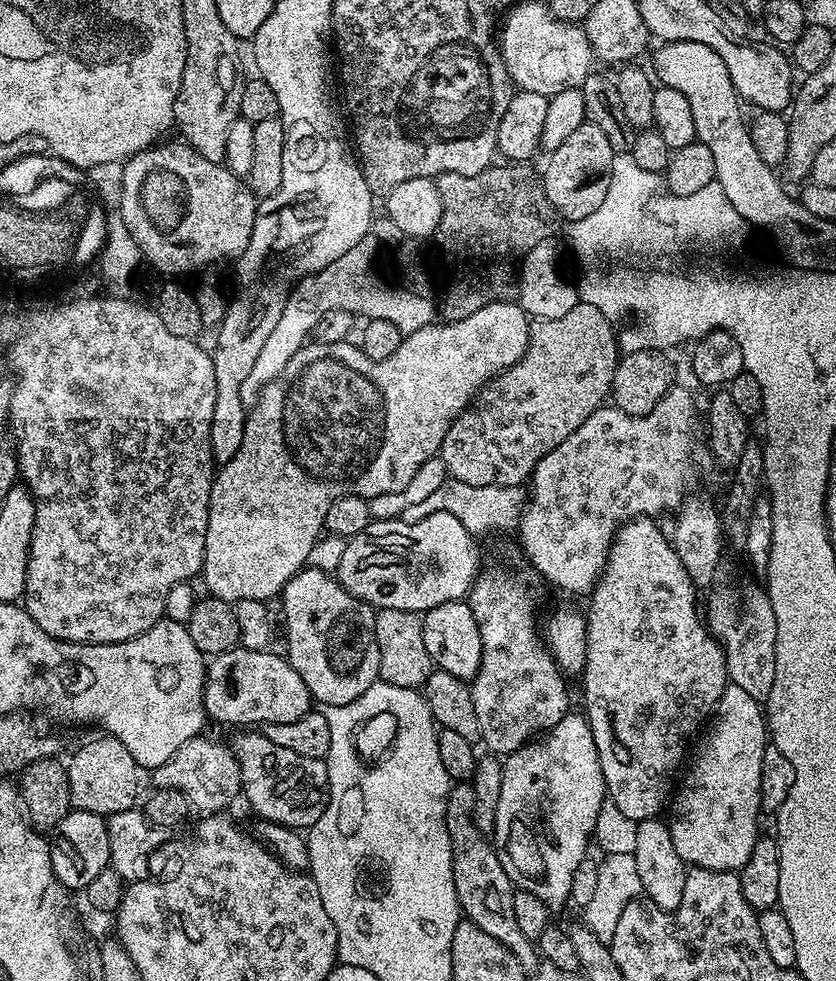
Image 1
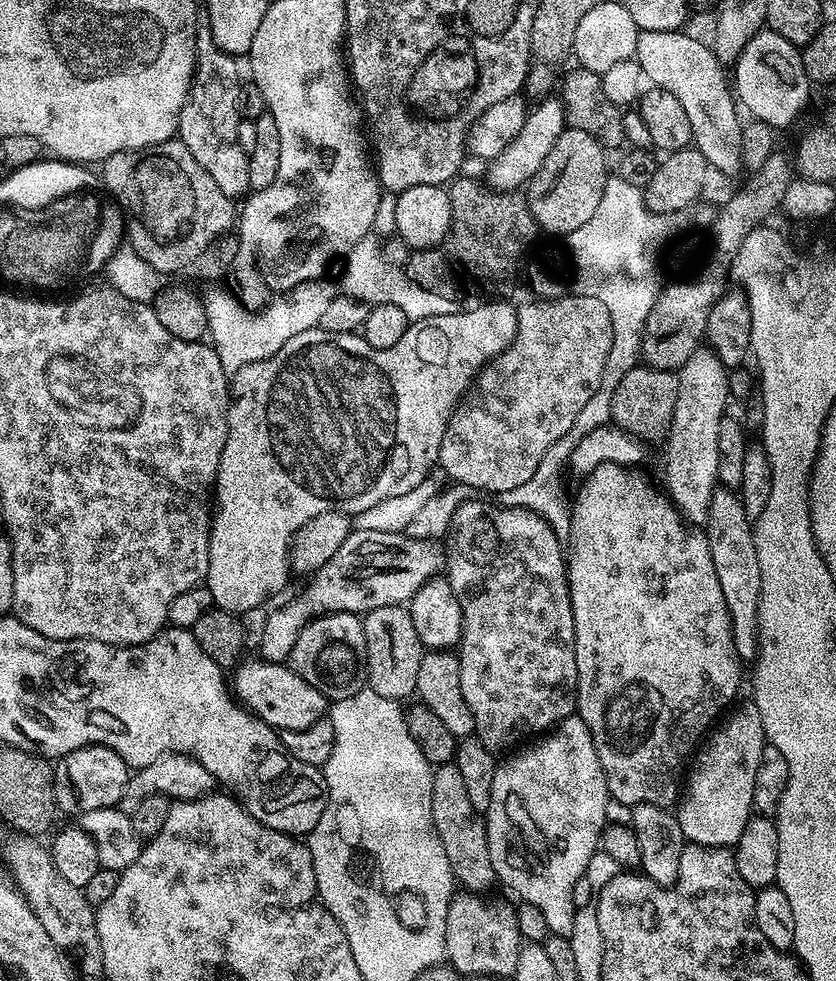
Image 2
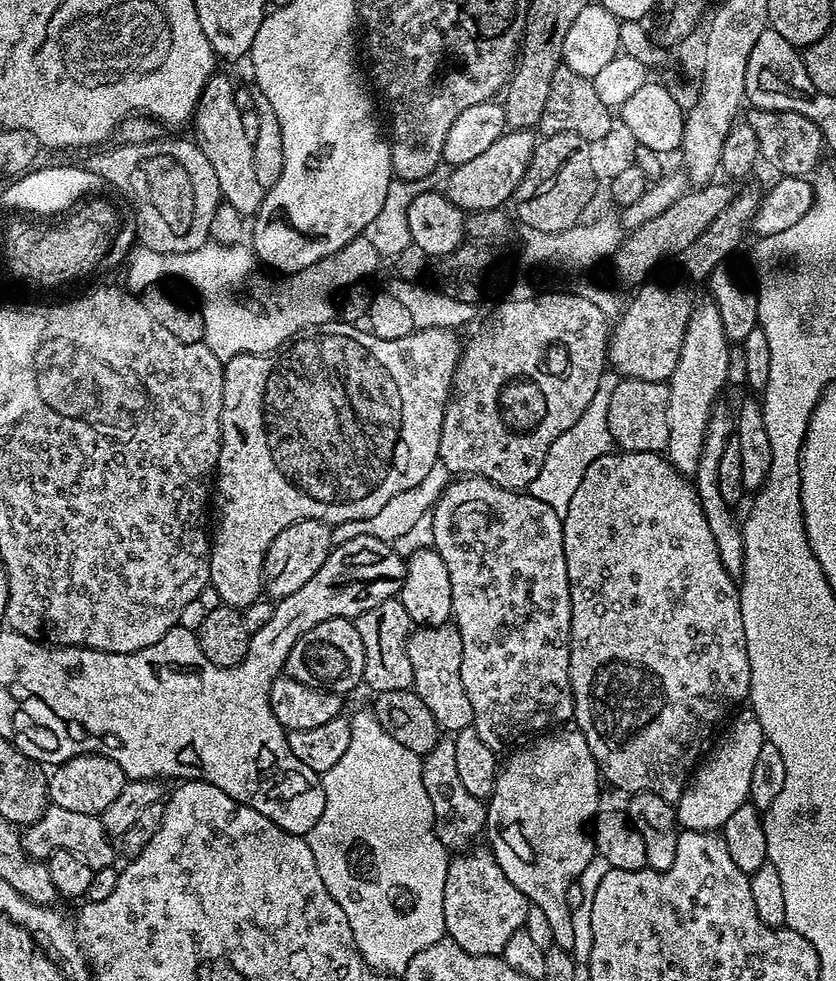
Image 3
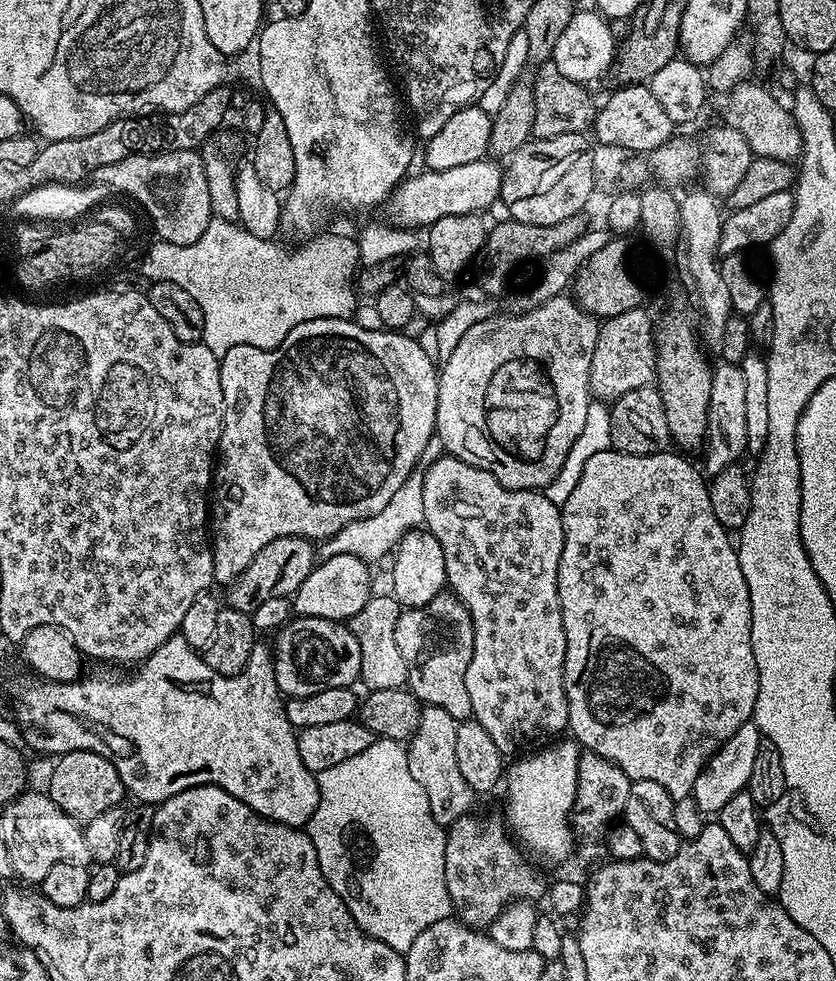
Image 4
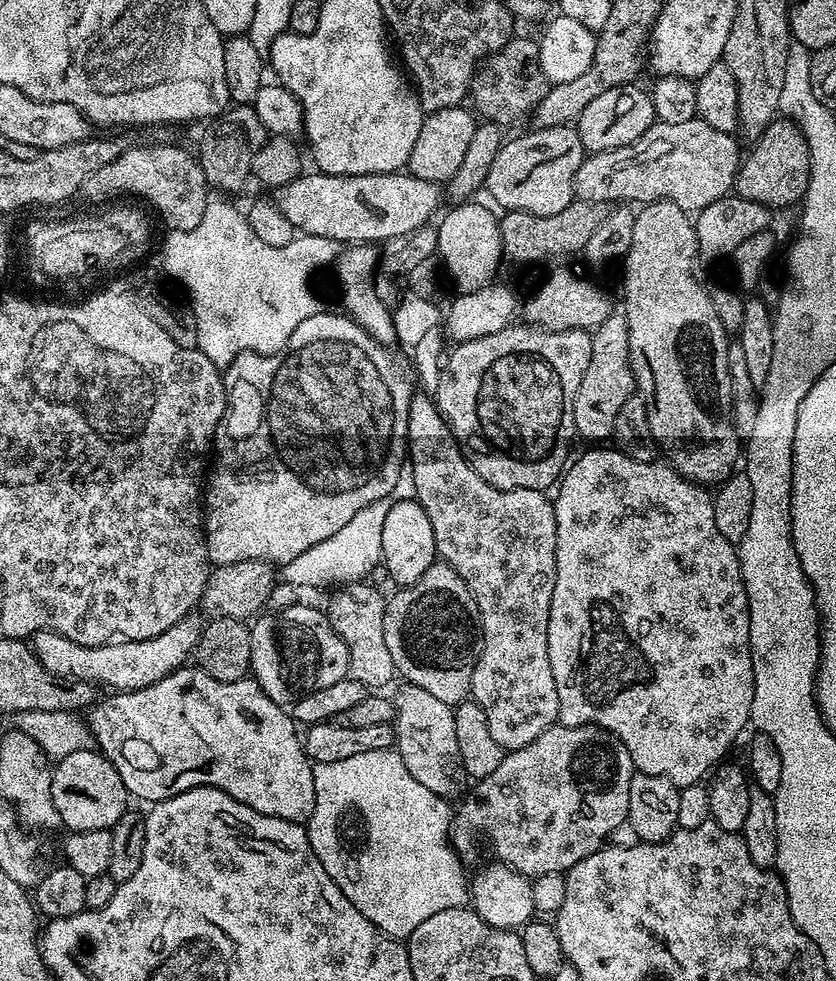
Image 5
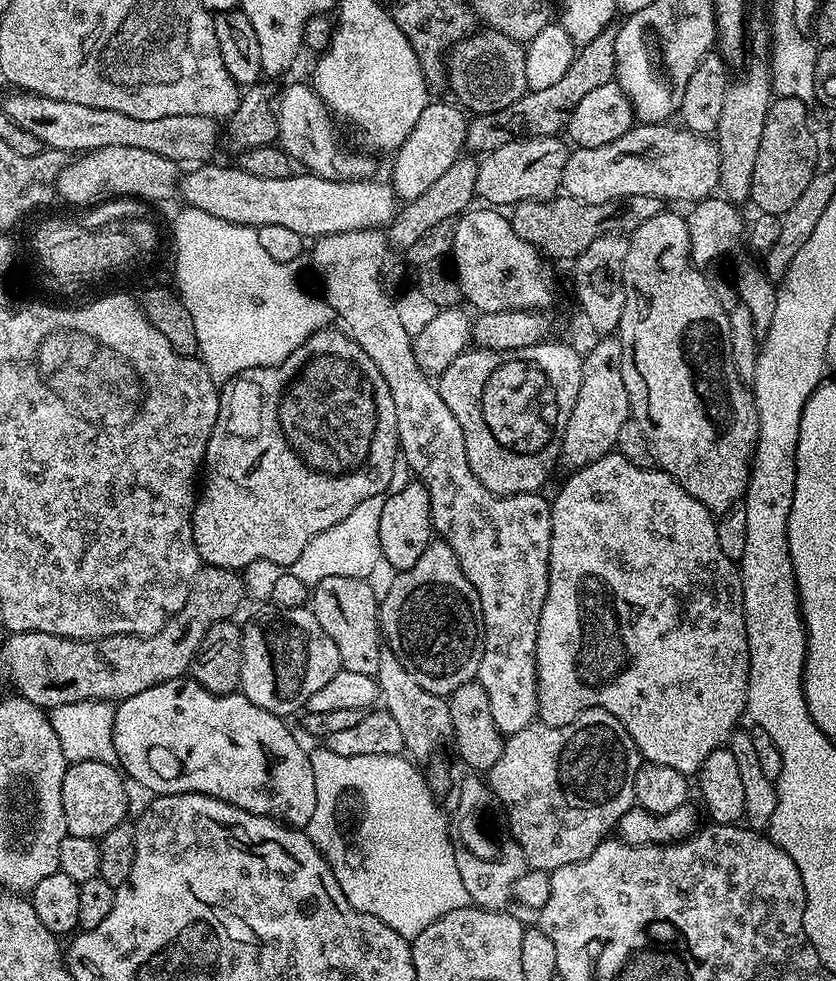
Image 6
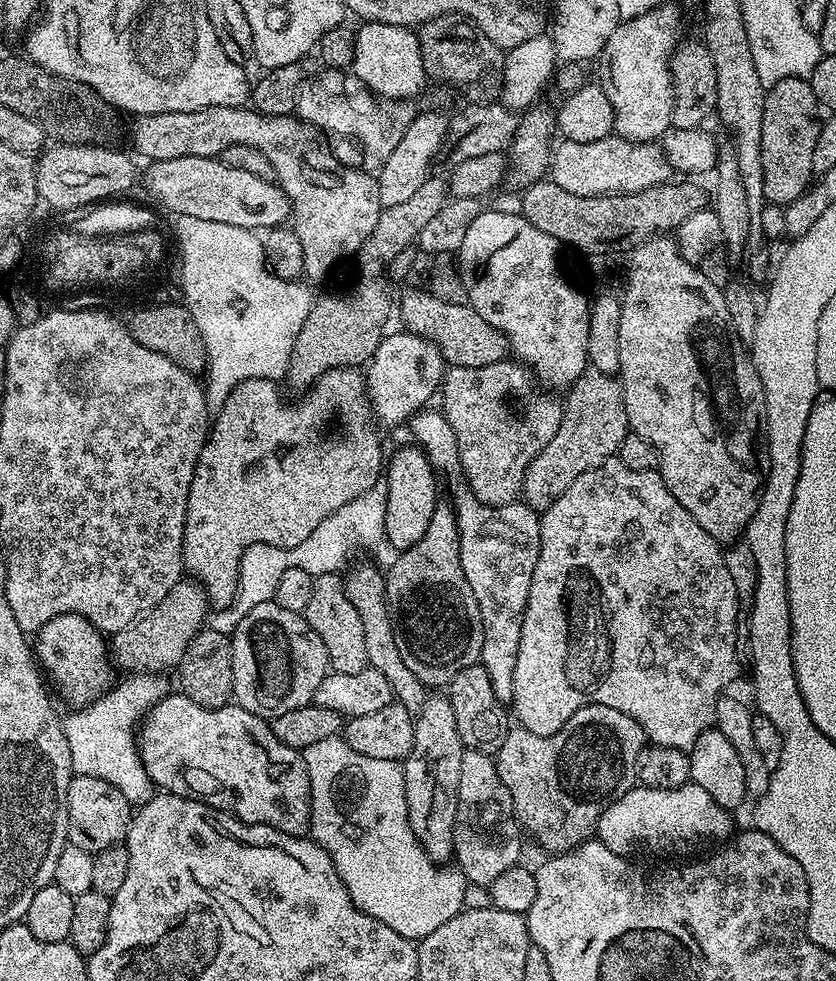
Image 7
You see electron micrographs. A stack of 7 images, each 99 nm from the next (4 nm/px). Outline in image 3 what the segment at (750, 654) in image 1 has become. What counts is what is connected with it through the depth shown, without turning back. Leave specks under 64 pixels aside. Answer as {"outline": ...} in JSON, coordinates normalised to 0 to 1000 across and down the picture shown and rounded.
{"outline":[[[853,419],[844,446],[840,455],[840,467],[835,467],[835,475],[830,482],[833,507],[837,510],[840,522],[844,524],[844,532],[849,532],[849,542],[854,544],[854,555],[859,557],[859,569],[864,569],[864,577],[878,589],[890,586],[890,539],[886,531],[880,530],[877,515],[864,508],[864,499],[859,491],[859,475],[864,471],[864,459],[868,459],[868,451],[878,444],[878,424],[873,420]]]}

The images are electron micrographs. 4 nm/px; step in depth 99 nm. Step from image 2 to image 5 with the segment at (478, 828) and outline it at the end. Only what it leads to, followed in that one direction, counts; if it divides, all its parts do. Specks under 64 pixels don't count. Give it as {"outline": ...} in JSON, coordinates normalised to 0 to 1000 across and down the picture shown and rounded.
{"outline":[[[487,695],[480,698],[478,706],[471,709],[474,768],[481,773],[481,777],[486,777],[486,785],[490,785],[490,790],[498,796],[505,797],[505,801],[510,801],[514,809],[524,809],[532,813],[542,813],[541,811],[545,810],[549,812],[556,806],[562,793],[555,788],[553,769],[548,769],[542,719],[519,712],[519,707],[505,703],[505,699],[495,699]]]}

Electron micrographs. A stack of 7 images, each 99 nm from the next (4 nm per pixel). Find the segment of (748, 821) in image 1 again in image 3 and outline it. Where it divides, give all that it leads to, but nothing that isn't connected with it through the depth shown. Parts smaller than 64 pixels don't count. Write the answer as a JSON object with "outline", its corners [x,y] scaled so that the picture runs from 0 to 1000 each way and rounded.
{"outline":[[[898,724],[885,725],[870,735],[872,738],[866,751],[853,760],[852,768],[849,762],[846,770],[836,776],[835,782],[818,800],[818,806],[813,808],[813,813],[806,821],[809,835],[815,845],[824,848],[856,848],[865,845],[868,834],[873,834],[873,830],[878,830],[883,822],[896,819],[902,776],[907,774],[907,769],[916,755],[911,736],[907,736],[907,732]]]}

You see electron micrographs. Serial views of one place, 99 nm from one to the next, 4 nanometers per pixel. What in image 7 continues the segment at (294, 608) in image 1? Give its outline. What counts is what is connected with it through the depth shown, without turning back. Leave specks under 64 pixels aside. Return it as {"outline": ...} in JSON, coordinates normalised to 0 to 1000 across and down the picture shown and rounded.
{"outline":[[[319,612],[304,618],[304,622],[293,626],[289,634],[285,634],[276,649],[280,683],[278,708],[281,717],[318,735],[324,736],[330,731],[342,728],[342,724],[356,724],[372,718],[376,703],[380,703],[380,695],[385,695],[385,691],[390,691],[395,684],[390,659],[385,659],[385,650],[376,646],[376,642],[360,625],[337,622],[337,618],[333,618],[329,612]]]}

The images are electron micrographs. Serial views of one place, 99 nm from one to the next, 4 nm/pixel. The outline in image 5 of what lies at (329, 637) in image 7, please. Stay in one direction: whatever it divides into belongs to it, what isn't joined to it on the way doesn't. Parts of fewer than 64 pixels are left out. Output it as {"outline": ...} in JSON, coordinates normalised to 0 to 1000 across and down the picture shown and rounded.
{"outline":[[[440,593],[417,594],[415,597],[403,598],[397,613],[390,619],[390,627],[395,638],[414,654],[419,675],[416,676],[416,689],[433,695],[438,703],[459,703],[468,695],[469,689],[475,688],[471,671],[467,671],[467,663],[462,659],[462,608],[452,600],[444,599]]]}

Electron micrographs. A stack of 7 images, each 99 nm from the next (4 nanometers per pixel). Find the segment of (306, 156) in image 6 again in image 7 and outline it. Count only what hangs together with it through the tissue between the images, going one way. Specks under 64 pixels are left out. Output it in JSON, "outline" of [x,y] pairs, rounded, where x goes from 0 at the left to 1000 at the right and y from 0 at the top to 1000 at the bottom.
{"outline":[[[392,71],[386,75],[385,80],[370,81],[361,86],[354,103],[355,119],[385,135],[398,135],[402,139],[417,139],[427,143],[435,150],[437,168],[458,167],[462,161],[467,161],[471,149],[476,149],[481,137],[486,137],[490,124],[500,117],[496,105],[461,102],[443,93],[427,77],[411,71]]]}

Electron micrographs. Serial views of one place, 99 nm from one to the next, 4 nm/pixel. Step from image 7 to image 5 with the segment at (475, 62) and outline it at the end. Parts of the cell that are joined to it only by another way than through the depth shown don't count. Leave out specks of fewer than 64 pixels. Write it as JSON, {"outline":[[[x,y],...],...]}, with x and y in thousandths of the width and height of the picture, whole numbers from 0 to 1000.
{"outline":[[[614,39],[600,51],[596,51],[573,66],[565,80],[562,102],[569,105],[568,113],[580,123],[606,128],[611,122],[624,121],[630,114],[632,117],[640,115],[641,106],[656,95],[657,89],[656,81],[646,69],[645,44],[640,40]]]}

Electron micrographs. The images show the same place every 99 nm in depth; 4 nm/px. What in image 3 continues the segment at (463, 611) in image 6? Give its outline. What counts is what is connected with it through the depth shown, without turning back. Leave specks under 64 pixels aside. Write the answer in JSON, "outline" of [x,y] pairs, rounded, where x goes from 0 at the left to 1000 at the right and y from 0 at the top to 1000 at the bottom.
{"outline":[[[539,635],[525,640],[499,639],[488,650],[488,666],[493,680],[493,701],[514,720],[514,728],[528,744],[544,748],[565,741],[567,720],[557,712],[557,699],[553,699],[553,650]]]}

